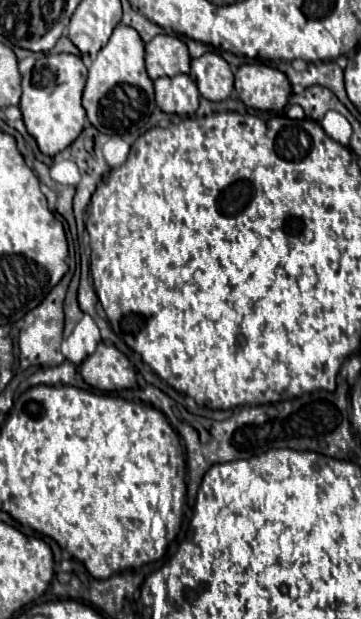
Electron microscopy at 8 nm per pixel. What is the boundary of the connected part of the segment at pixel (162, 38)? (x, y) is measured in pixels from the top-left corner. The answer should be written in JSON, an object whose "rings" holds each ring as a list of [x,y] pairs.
{"rings":[[[156,35],[156,39],[146,43],[146,69],[152,79],[188,73],[188,47],[174,35]]]}

